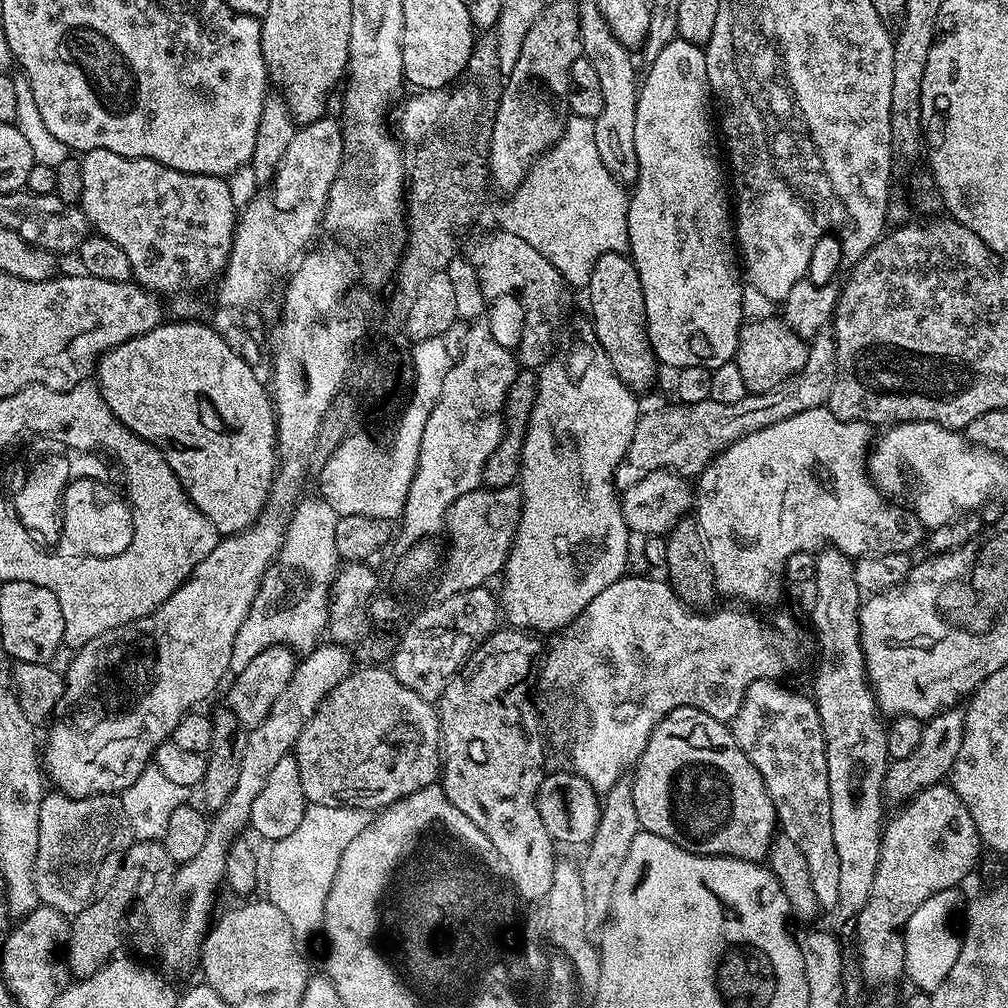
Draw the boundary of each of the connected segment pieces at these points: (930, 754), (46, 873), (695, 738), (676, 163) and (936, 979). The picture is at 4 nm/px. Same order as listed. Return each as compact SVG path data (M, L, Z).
M955 707L932 716L925 723L918 749L907 758L889 763L884 775L884 793L887 801L903 803L906 799L912 799L922 789L941 783L951 773L959 747L962 746L962 738L965 736L964 713L963 709Z
M59 790L49 791L38 810L34 882L40 904L65 914L86 910L110 890L133 843L119 795L65 796Z
M675 708L656 725L650 734L650 738L646 742L646 750L642 750L640 759L634 765L635 772L636 776L631 777L632 797L634 798L634 810L638 813L638 822L643 831L673 840L678 846L699 856L733 856L739 860L755 860L757 862L763 861L767 857L773 839L778 832L776 807L766 790L766 782L762 782L762 774L758 774L754 762L750 762L750 758L743 753L736 737L733 736L731 727L725 721L716 720L710 714L700 712L696 708Z
M679 38L670 41L647 65L648 73L643 73L642 83L638 88L636 98L636 113L634 114L634 154L638 154L638 178L634 181L634 190L628 196L628 252L632 265L640 275L642 298L646 302L646 326L650 346L654 350L657 361L671 370L679 370L686 366L702 366L703 368L717 368L729 363L736 355L736 347L740 341L740 329L745 323L742 310L742 272L738 267L738 252L734 247L734 212L730 207L730 188L726 183L726 172L720 169L715 160L718 136L714 131L714 116L708 113L708 100L710 104L710 89L708 75L706 74L706 58L704 48L694 42L686 42Z
M959 887L947 888L926 898L926 902L922 902L904 924L904 976L913 984L913 989L931 994L946 982L946 974L950 974L954 962L958 962L961 938L958 921L966 908L966 899L960 891Z

